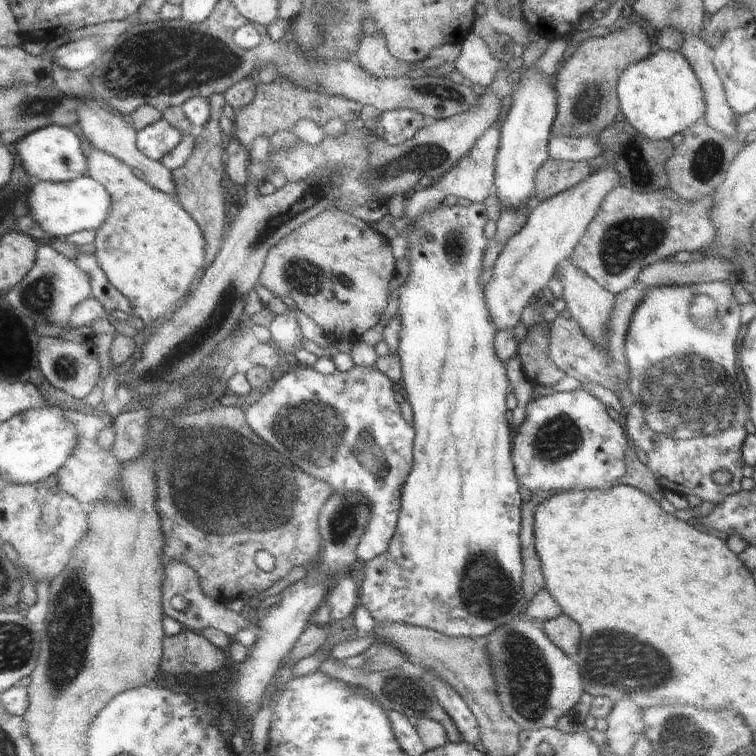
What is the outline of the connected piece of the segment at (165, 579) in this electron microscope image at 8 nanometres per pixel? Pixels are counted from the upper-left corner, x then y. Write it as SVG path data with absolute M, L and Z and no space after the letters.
M164 558L164 562L168 562L162 568L162 594L164 594L162 596L162 607L164 615L180 622L185 629L196 633L202 632L204 628L216 628L216 630L226 634L232 641L238 632L252 628L250 621L230 611L218 600L206 596L200 588L196 572L188 564L176 562L176 560L170 560L170 558Z

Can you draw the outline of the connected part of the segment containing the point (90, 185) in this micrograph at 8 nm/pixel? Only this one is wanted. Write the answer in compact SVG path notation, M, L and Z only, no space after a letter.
M88 174L70 182L46 182L38 181L30 186L28 194L28 208L32 218L42 226L46 234L54 237L67 237L80 231L100 230L109 219L113 210L113 197L109 190Z

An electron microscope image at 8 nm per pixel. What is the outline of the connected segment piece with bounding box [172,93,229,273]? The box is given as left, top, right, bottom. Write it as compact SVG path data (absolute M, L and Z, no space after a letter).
M216 93L208 98L208 104L210 104L210 120L198 133L192 156L186 160L184 166L172 171L174 184L176 184L176 196L178 196L176 200L202 228L202 234L206 238L206 260L202 264L202 273L208 269L218 255L229 221L226 215L226 194L229 189L229 180L225 173L224 158L222 158L226 140L219 126L220 116L224 112L226 102L223 94Z

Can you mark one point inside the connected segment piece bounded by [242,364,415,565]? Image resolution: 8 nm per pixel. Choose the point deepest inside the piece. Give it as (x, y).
(347, 428)

